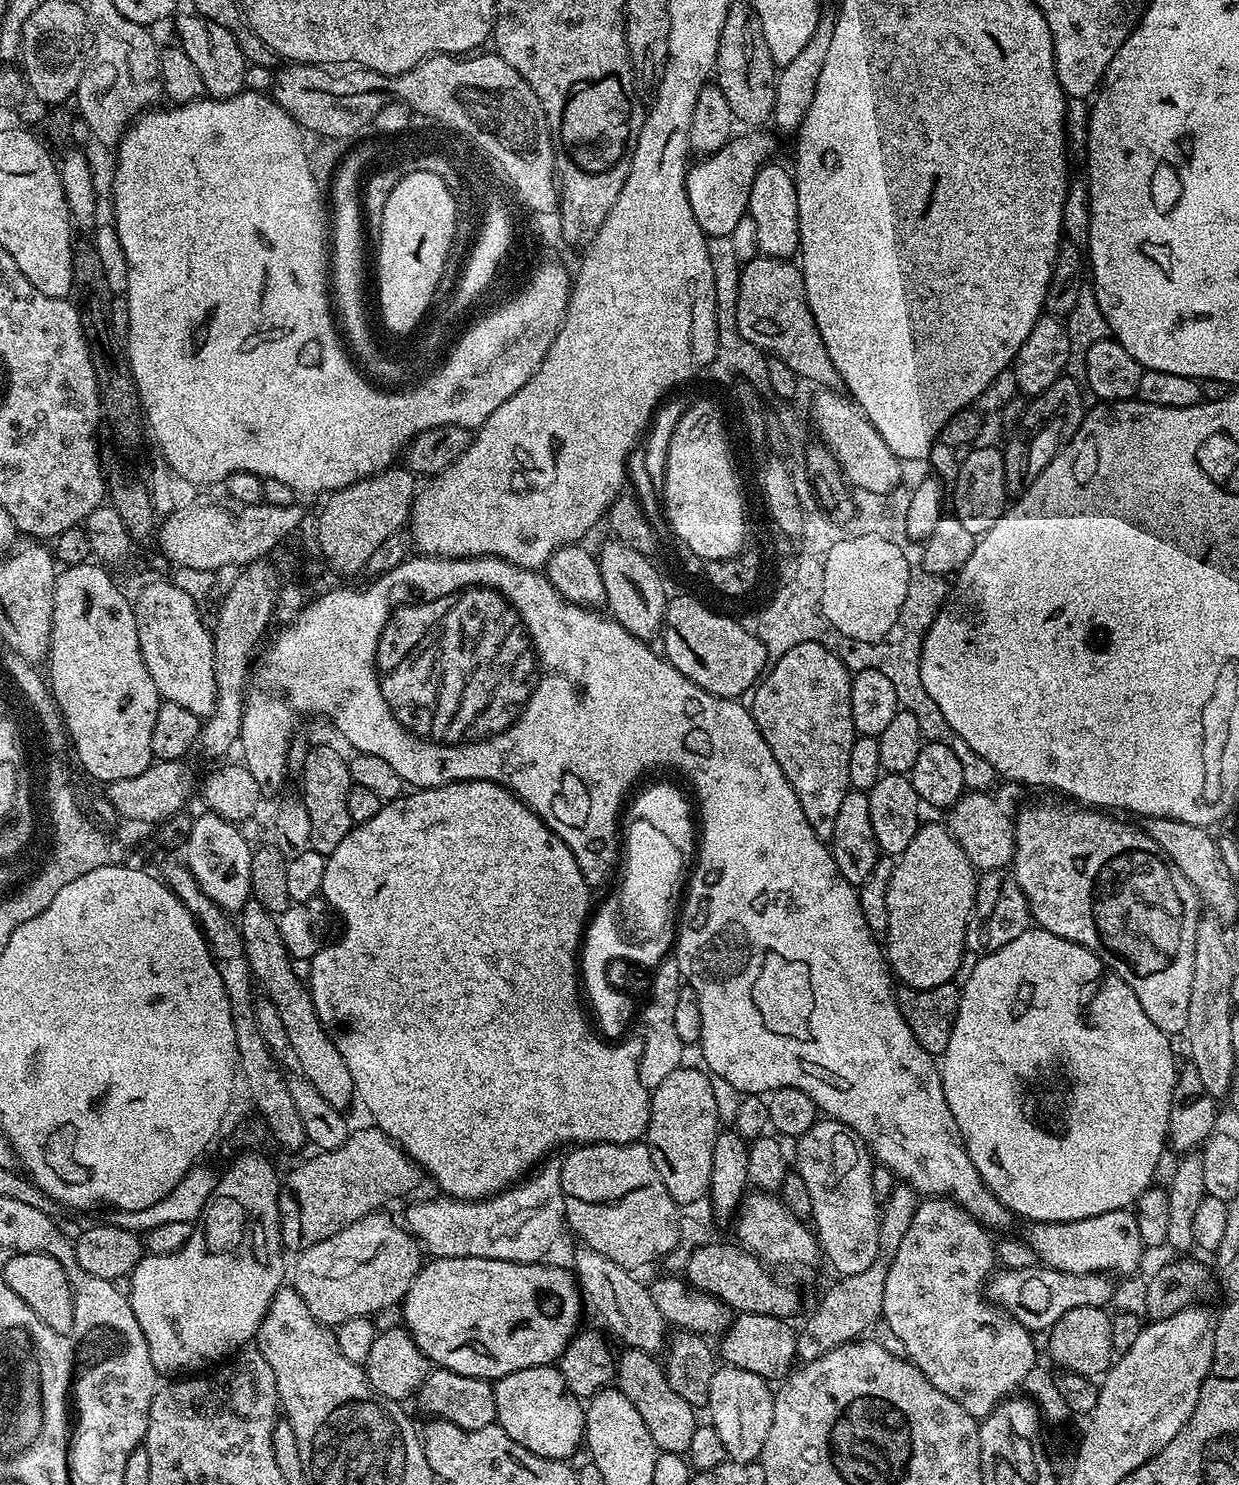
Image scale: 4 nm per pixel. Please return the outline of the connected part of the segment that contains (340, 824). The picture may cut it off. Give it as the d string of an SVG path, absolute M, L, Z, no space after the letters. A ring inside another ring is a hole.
M320 744L317 748L309 747L304 772L298 783L304 791L302 799L310 814L310 849L313 853L317 852L320 858L326 858L334 850L338 850L338 842L342 842L342 838L346 838L346 834L354 826L346 807L346 798L353 786L346 756L328 744Z

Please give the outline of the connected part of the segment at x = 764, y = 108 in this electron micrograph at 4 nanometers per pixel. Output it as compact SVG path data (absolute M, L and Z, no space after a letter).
M734 2L728 7L726 14L726 26L722 26L722 38L718 42L718 58L716 59L716 70L714 82L726 94L726 103L730 105L733 121L748 126L764 126L772 118L774 106L778 103L776 99L776 78L778 66L770 58L770 46L766 46L766 38L760 29L760 19L747 2Z

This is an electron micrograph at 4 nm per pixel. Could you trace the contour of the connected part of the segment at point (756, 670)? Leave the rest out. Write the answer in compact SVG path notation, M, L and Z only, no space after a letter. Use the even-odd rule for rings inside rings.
M688 600L674 603L672 610L664 613L663 640L664 659L669 660L683 676L690 678L690 682L715 696L740 697L761 679L769 663L764 643L757 637L744 635L735 618L723 616L720 610L706 612Z

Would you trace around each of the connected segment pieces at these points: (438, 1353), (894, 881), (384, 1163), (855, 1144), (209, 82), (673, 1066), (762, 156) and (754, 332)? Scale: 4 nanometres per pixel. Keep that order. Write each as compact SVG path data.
M469 1256L429 1259L414 1282L410 1282L410 1290L403 1298L403 1327L436 1368L458 1374L492 1380L518 1370L555 1365L581 1327L582 1293L575 1275L567 1267L548 1263L519 1264Z
M921 823L914 834L914 842L892 865L892 877L886 894L890 926L886 937L886 959L901 985L909 988L933 988L953 983L956 971L964 960L968 939L968 919L976 901L977 869L966 858L962 846L952 837L943 823Z
M375 1126L349 1131L348 1140L338 1150L329 1152L317 1151L316 1156L300 1164L282 1180L280 1193L280 1238L285 1249L299 1254L310 1246L338 1234L338 1230L346 1230L354 1222L372 1212L379 1212L391 1200L400 1200L408 1196L420 1184L422 1169L396 1145L388 1135Z
M820 1118L814 1126L810 1126L810 1130L806 1130L806 1134L802 1134L795 1141L796 1144L796 1160L794 1156L794 1166L799 1176L802 1178L803 1182L809 1189L810 1202L811 1202L811 1221L814 1230L817 1234L817 1243L820 1245L822 1254L824 1258L828 1258L831 1266L838 1272L837 1275L848 1276L858 1274L858 1272L864 1272L864 1270L870 1268L872 1262L874 1262L876 1256L878 1255L878 1238L879 1238L879 1203L878 1199L872 1192L872 1176L871 1172L874 1167L874 1157L868 1150L868 1145L860 1139L860 1135L857 1132L852 1132L845 1124L840 1124L837 1120L831 1118Z
M188 10L185 16L177 15L176 36L178 47L194 62L198 75L202 78L205 93L213 100L223 100L226 96L237 96L245 91L248 80L249 61L235 41L235 36L210 18L202 17L195 10Z
M666 955L651 974L653 974L652 989L648 992L648 1005L644 1008L644 1033L642 1033L644 1049L640 1059L640 1077L650 1090L662 1086L662 1081L667 1076L681 1068L685 1046L682 1038L678 1038L674 1027L674 1009L678 1002L678 990L682 987L682 977L676 956Z
M752 130L749 136L733 135L722 150L705 155L691 165L686 178L686 198L690 198L690 210L707 237L732 236L735 228L743 221L748 206L750 186L754 182L757 170L762 164L769 163L772 152L772 140L763 136L763 131Z
M753 255L753 260L743 261L738 282L738 302L736 303L736 321L738 330L746 342L750 342L761 353L777 356L794 370L801 381L809 380L817 389L828 389L832 392L845 391L842 378L830 362L830 354L826 354L826 342L822 342L822 334L818 334L818 326L814 322L814 314L810 314L810 306L806 298L804 275L795 263L786 260L775 260L769 256Z

